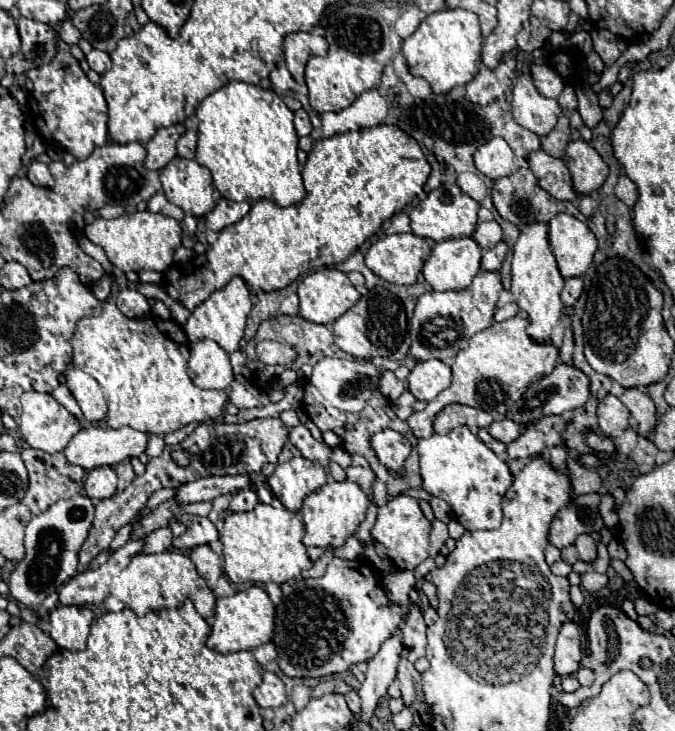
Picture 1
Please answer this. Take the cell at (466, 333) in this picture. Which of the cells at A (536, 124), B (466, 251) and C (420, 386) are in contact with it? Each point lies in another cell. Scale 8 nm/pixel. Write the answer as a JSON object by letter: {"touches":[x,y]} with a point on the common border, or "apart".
{"A":"apart","B":{"touches":[456,290]},"C":{"touches":[431,359]}}

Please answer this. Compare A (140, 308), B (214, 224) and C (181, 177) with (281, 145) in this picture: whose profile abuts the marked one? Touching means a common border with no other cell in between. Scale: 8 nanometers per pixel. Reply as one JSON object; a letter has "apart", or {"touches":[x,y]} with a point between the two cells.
{"A":"apart","B":{"touches":[236,201]},"C":{"touches":[211,176]}}

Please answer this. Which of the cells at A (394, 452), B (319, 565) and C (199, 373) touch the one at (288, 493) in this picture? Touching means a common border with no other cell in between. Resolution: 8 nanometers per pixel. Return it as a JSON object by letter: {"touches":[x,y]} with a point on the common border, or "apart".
{"A":"apart","B":"apart","C":"apart"}

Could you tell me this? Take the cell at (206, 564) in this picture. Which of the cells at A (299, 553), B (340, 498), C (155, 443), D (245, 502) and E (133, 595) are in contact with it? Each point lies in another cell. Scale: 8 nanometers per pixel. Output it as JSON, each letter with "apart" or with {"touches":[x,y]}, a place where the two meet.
{"A":{"touches":[222,565]},"B":"apart","C":"apart","D":"apart","E":{"touches":[198,573]}}

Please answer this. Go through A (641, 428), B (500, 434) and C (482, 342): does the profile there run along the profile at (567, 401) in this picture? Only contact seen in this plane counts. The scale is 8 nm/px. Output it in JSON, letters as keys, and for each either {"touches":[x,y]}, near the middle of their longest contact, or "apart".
{"A":"apart","B":{"touches":[513,421]},"C":{"touches":[530,385]}}

